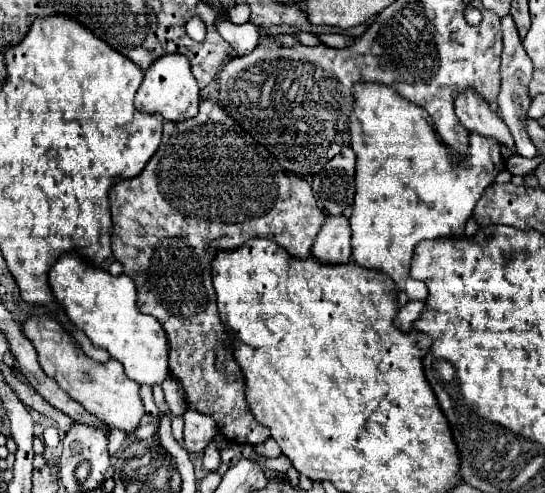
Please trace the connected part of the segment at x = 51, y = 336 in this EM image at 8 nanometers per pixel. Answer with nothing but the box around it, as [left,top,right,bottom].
[21,312,145,432]

